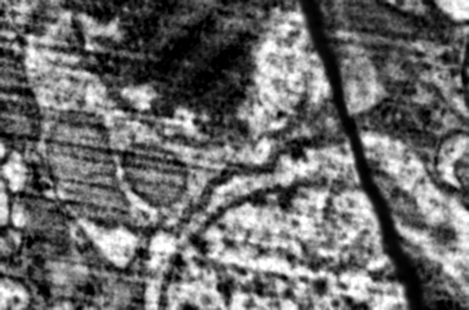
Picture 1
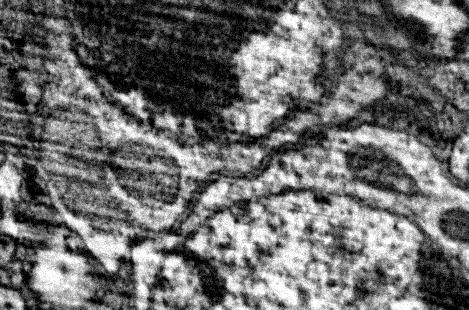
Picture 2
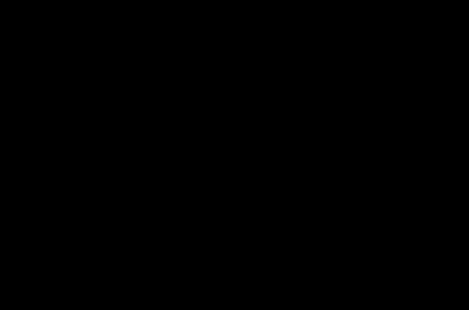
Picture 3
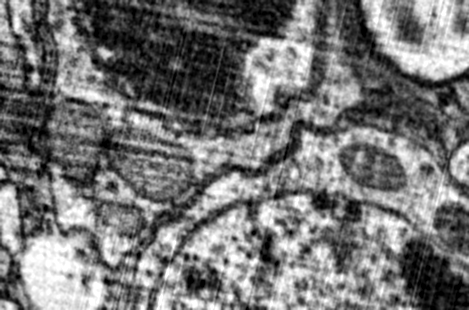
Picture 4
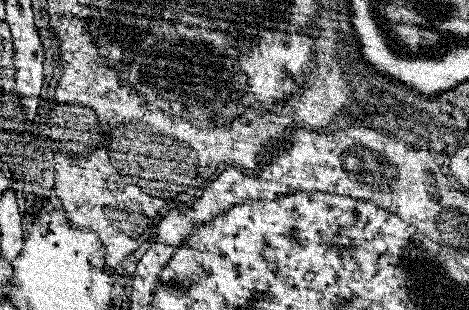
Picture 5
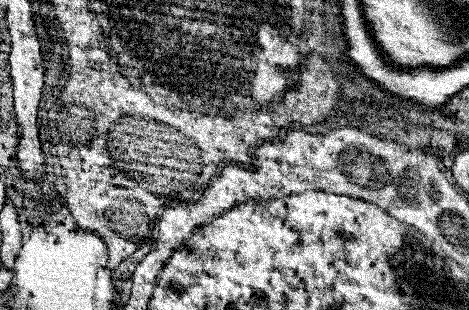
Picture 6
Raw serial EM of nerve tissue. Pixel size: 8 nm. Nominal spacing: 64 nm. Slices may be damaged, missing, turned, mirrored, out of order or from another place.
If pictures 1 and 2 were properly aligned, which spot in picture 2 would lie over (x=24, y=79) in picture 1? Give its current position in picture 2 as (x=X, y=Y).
(x=16, y=82)

